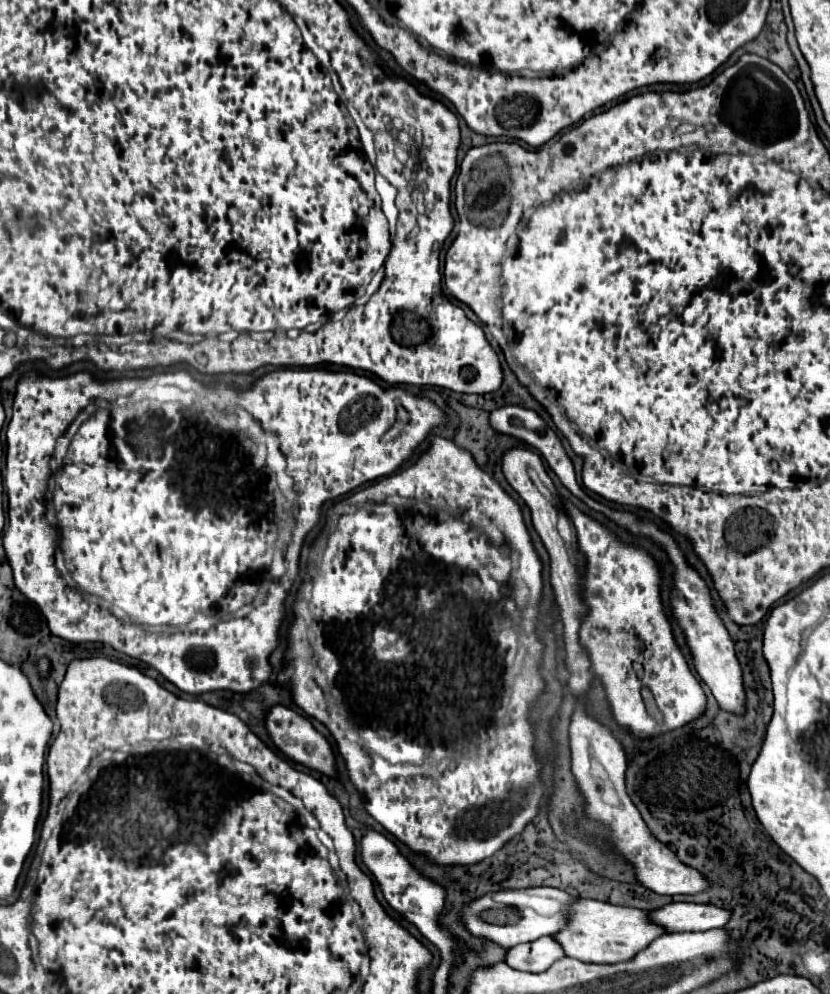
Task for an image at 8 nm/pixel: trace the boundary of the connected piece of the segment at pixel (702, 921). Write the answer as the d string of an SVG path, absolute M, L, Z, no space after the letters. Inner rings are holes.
M676 902L654 910L652 916L670 932L704 932L710 928L726 926L730 920L730 910L710 904Z

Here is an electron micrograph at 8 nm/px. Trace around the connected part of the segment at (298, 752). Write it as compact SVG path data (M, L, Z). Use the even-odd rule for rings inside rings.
M274 706L266 714L266 728L268 728L270 738L278 746L278 750L282 750L290 760L294 760L298 764L304 764L304 766L308 766L312 770L318 770L324 776L330 776L330 778L336 778L338 776L336 758L334 758L334 752L332 752L328 740L312 726L312 722L308 718L300 716L292 708Z

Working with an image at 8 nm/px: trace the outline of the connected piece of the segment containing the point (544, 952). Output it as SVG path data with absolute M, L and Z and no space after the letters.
M546 936L510 948L506 964L524 972L544 972L554 964L554 960L560 958L564 958L562 946L552 936Z

